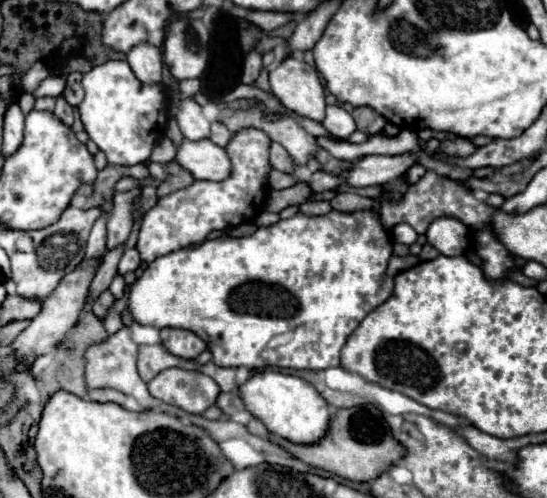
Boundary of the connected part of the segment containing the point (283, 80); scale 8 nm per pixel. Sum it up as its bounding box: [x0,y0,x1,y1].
[270,55,324,121]

